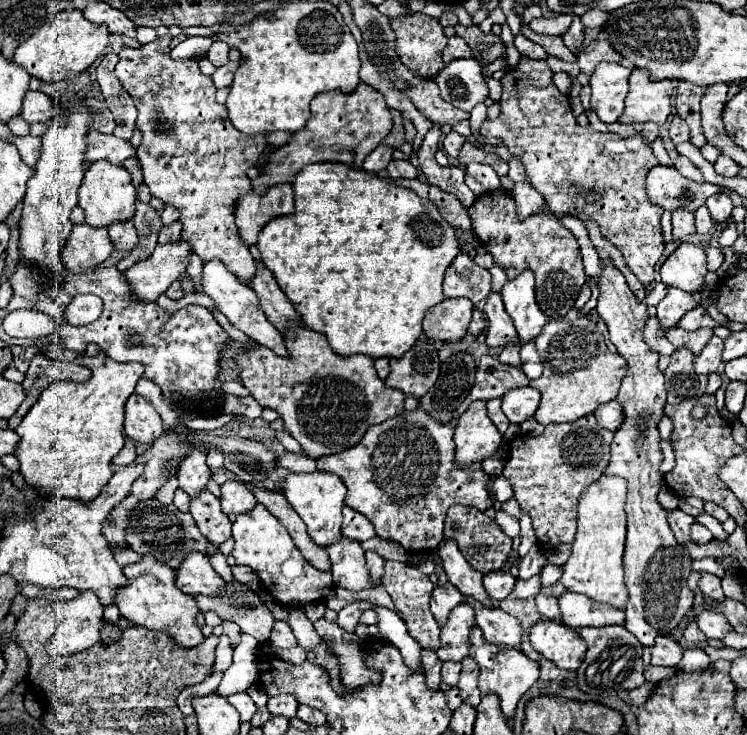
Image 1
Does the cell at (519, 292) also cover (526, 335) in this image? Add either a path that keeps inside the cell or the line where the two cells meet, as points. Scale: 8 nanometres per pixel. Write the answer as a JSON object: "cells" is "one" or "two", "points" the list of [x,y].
{"cells":"one","points":[[524,326]]}

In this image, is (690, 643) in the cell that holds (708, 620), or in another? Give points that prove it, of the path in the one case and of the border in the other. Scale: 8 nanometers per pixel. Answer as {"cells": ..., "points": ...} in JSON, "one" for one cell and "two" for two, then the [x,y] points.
{"cells":"two","points":[[696,620],[699,629],[703,632],[703,635],[705,635],[708,640]]}

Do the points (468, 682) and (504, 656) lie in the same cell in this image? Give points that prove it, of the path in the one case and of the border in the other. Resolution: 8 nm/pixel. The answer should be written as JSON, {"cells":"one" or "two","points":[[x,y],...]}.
{"cells":"two","points":[[470,656],[474,657],[477,660],[477,663],[479,664],[480,675],[478,678],[478,686],[481,690],[482,696]]}

